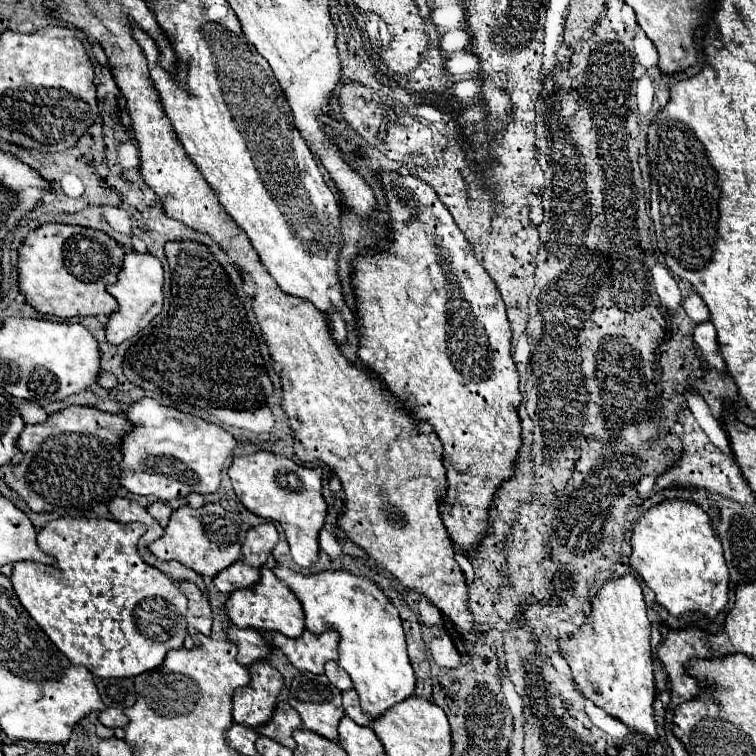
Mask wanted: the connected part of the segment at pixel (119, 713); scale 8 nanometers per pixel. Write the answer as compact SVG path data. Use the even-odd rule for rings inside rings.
M96 679L96 687L106 705L106 709L98 715L102 725L112 729L124 727L128 723L124 709L136 701L132 679Z

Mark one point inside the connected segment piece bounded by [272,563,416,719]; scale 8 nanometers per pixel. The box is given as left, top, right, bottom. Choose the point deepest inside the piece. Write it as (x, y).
(372, 650)

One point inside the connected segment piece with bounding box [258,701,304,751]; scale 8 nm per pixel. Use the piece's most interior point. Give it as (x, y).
(285, 720)

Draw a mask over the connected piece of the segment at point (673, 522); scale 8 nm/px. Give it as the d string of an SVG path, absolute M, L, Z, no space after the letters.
M682 499L660 501L658 505L650 507L636 523L630 543L632 543L632 555L630 555L632 569L656 593L656 601L662 607L666 607L674 617L682 615L684 611L702 611L712 619L728 603L728 567L722 555L722 545L716 529L710 523L708 513L700 505Z

